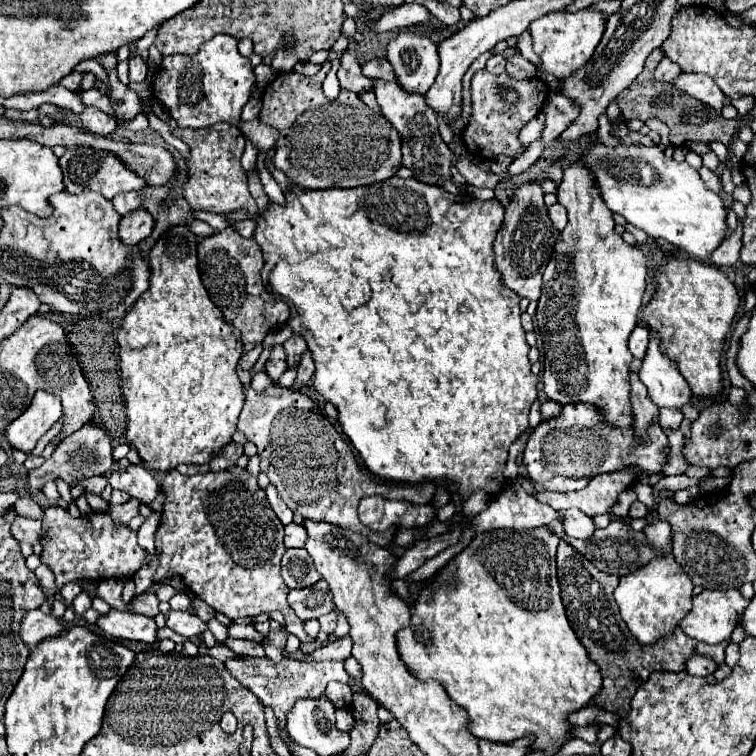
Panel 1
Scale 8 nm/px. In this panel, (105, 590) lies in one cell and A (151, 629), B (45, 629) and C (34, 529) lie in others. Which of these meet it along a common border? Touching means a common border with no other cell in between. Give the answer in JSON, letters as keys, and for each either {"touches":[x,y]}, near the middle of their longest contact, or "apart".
{"A":{"touches":[120,610]},"B":"apart","C":"apart"}

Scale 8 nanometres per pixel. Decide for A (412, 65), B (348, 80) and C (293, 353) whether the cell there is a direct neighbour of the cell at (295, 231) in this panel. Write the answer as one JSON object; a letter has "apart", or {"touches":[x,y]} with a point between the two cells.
{"A":"apart","B":"apart","C":{"touches":[303,337]}}

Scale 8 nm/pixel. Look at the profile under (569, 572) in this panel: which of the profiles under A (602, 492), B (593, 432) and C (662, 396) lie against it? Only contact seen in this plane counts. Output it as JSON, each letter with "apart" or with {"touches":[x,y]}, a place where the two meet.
{"A":"apart","B":"apart","C":"apart"}

